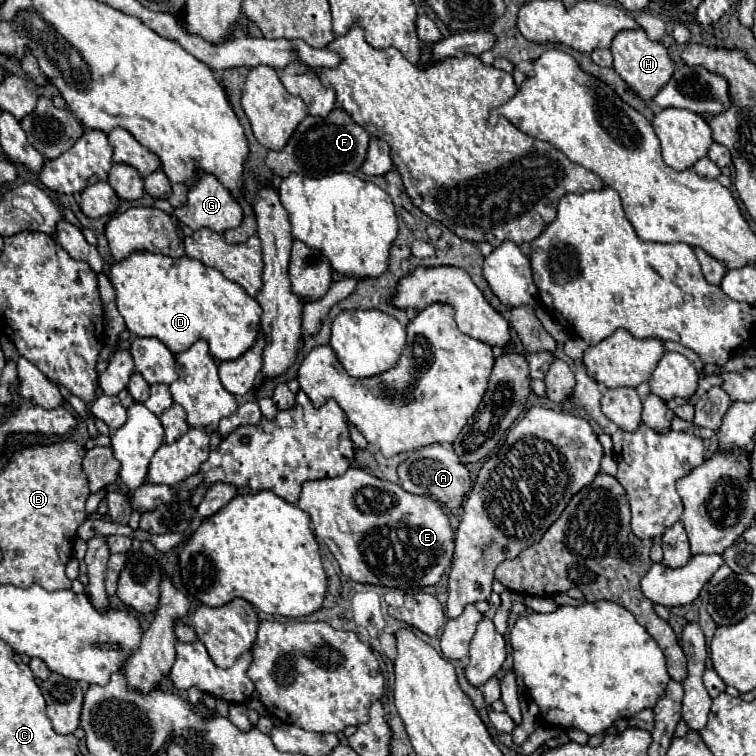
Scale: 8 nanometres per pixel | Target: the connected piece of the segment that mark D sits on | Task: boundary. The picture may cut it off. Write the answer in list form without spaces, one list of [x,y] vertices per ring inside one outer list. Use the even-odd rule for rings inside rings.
[[[133,251],[129,257],[117,261],[109,269],[109,279],[115,289],[117,309],[125,319],[125,325],[137,337],[155,337],[165,343],[171,353],[183,353],[197,339],[205,339],[209,343],[209,353],[219,361],[233,361],[241,357],[247,349],[253,347],[259,331],[261,307],[255,299],[251,299],[237,283],[225,279],[217,269],[203,265],[191,257],[173,259],[169,255],[149,253],[149,251]]]

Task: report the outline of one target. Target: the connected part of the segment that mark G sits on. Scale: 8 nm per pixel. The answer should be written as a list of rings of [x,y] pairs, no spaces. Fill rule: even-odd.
[[[205,173],[187,195],[187,205],[175,209],[175,215],[187,227],[213,229],[223,233],[235,229],[243,221],[243,209],[229,189],[211,173]]]

